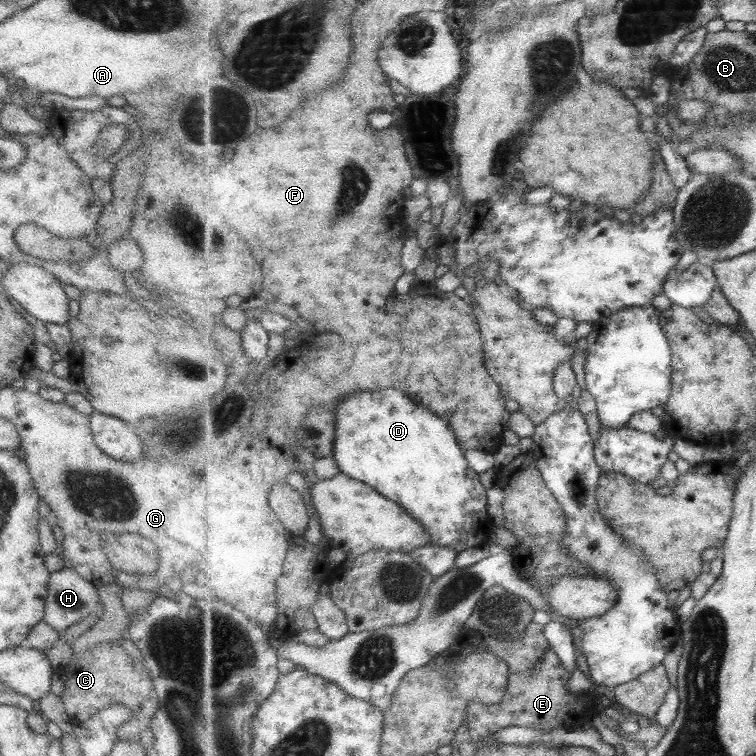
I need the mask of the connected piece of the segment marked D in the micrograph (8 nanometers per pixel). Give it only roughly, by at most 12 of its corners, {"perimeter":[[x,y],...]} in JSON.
{"perimeter":[[406,391],[345,394],[341,473],[457,552],[496,530],[454,428]]}

